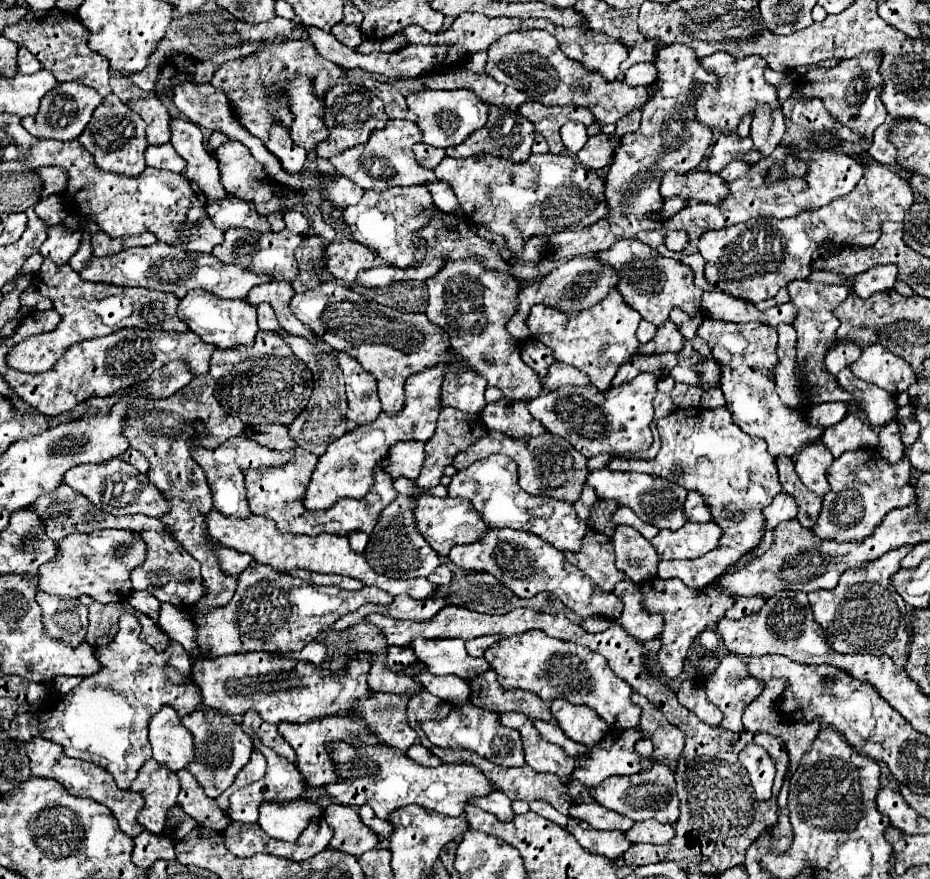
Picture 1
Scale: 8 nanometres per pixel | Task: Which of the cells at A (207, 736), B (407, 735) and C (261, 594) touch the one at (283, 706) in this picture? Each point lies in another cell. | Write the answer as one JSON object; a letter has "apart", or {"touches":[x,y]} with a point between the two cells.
{"A":{"touches":[216,711]},"B":{"touches":[359,699]},"C":{"touches":[235,653]}}

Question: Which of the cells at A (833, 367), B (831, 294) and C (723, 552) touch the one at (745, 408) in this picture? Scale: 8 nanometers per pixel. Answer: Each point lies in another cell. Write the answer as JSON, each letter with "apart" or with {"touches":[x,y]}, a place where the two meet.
{"A":"apart","B":{"touches":[808,398]},"C":{"touches":[749,434]}}

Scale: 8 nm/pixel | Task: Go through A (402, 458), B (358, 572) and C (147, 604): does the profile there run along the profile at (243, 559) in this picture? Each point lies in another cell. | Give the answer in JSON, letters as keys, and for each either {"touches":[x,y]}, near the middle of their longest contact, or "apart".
{"A":"apart","B":{"touches":[234,549]},"C":"apart"}

